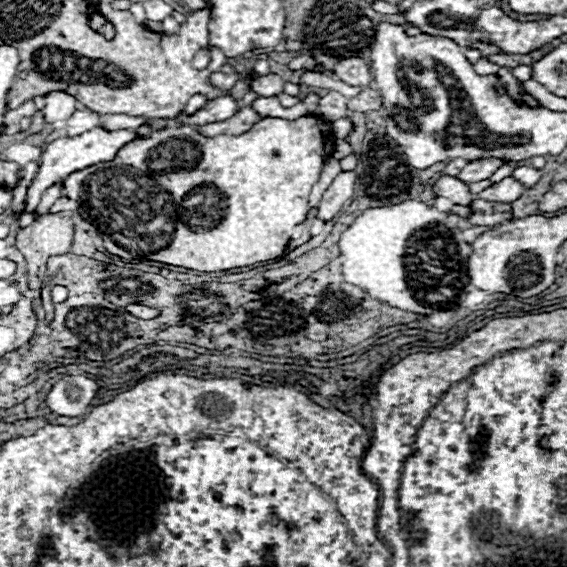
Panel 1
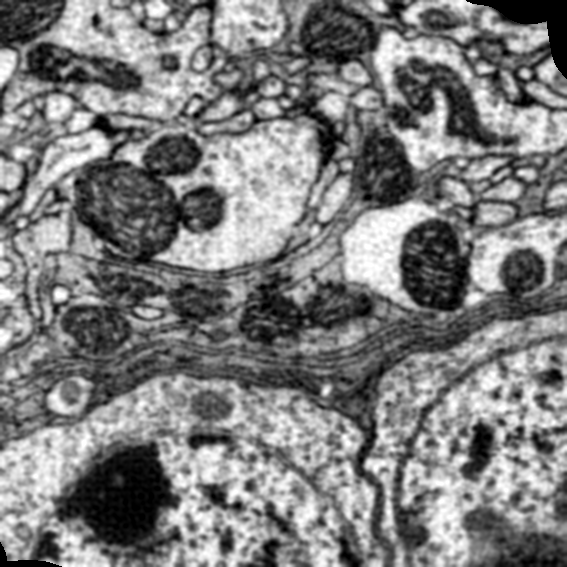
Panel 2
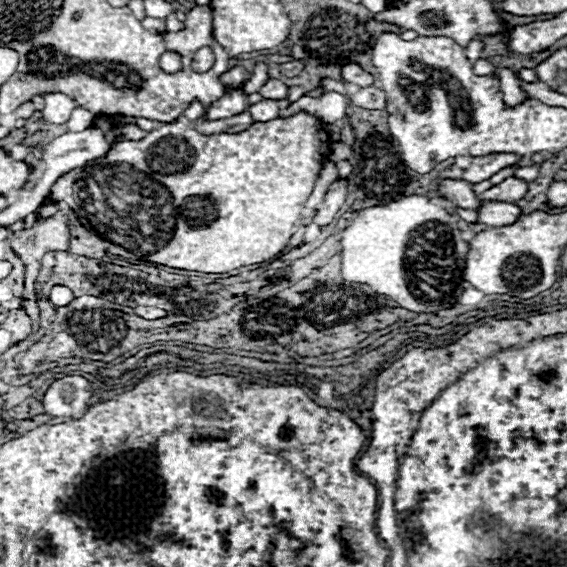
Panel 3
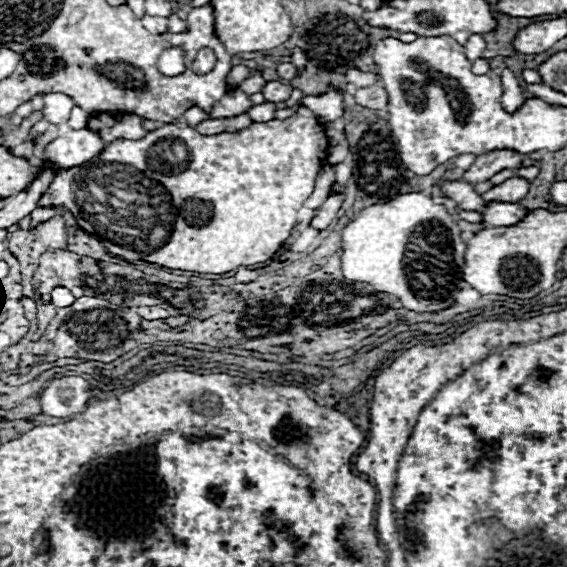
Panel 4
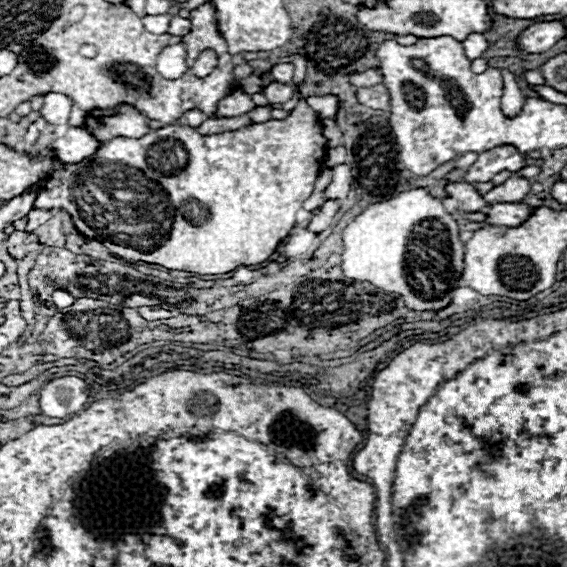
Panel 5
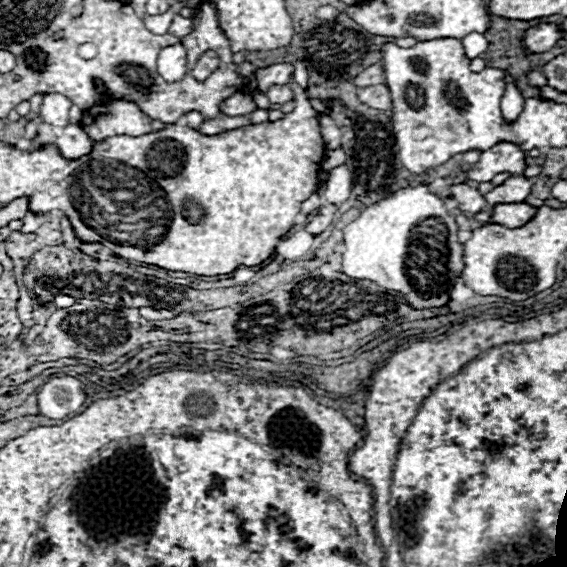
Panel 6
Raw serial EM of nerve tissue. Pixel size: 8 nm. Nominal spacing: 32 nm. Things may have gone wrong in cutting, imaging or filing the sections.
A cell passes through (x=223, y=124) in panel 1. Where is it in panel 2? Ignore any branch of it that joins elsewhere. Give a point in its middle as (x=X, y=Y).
(x=238, y=123)

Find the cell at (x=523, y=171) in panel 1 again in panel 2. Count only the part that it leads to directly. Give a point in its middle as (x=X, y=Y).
(x=530, y=175)

